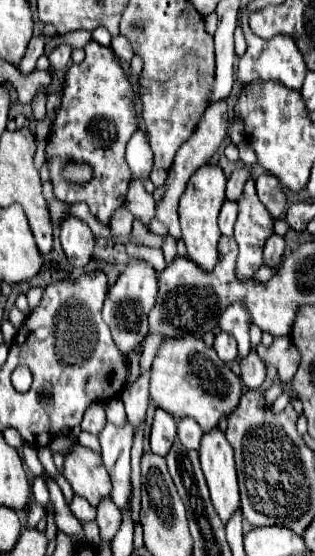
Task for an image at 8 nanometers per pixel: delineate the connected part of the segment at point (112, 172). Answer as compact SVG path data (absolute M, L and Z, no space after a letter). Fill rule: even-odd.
M90 42L84 50L84 62L74 64L66 72L62 106L56 112L52 138L46 146L46 160L50 168L50 182L54 186L54 198L66 206L86 202L90 214L98 218L104 226L108 226L114 210L124 204L128 184L132 180L132 172L126 162L126 144L130 136L138 130L138 116L134 108L132 82L126 70L120 66L120 60L112 52L112 48ZM66 160L82 160L92 164L94 180L86 186L64 182L60 170Z

